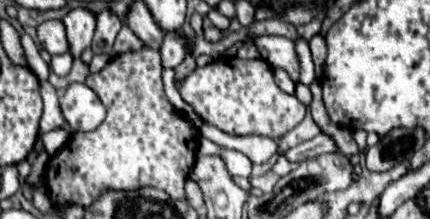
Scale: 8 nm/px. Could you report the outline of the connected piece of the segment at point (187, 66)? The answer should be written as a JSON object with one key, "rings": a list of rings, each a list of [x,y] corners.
{"rings":[[[186,55],[186,57],[184,57],[184,61],[182,61],[182,63],[180,63],[180,65],[174,69],[174,73],[176,73],[176,75],[174,75],[174,83],[178,85],[178,83],[182,81],[182,77],[190,75],[194,69],[196,69],[194,57],[192,57],[192,55]]]}

